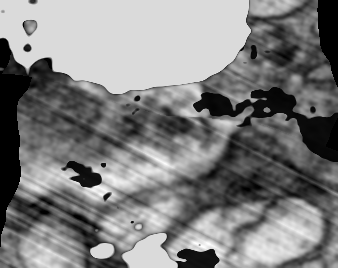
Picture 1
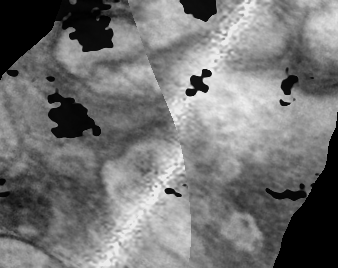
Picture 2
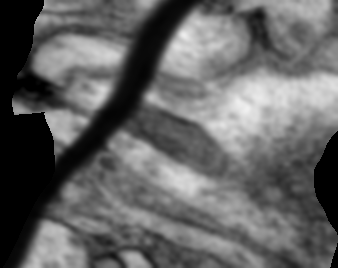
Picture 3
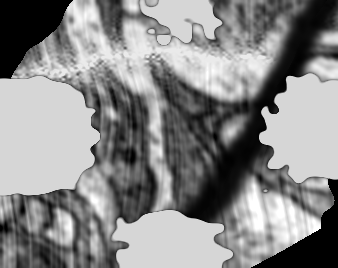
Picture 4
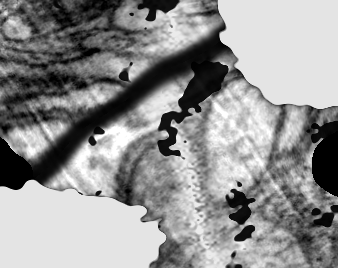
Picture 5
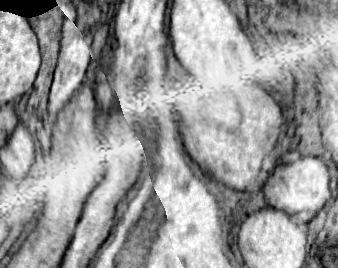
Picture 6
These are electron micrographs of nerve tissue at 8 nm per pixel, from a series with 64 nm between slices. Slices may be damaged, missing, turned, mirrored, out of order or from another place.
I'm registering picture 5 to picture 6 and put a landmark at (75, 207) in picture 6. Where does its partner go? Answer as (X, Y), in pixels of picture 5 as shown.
(89, 77)

